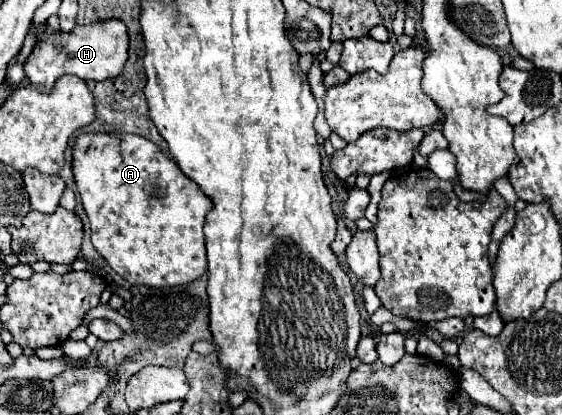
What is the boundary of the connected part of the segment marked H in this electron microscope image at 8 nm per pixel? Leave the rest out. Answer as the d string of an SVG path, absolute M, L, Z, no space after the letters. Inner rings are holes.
M109 18L103 22L93 22L87 26L75 26L71 32L53 32L51 36L37 42L31 56L25 62L25 74L31 80L31 84L39 86L53 86L57 78L65 74L73 74L81 80L109 80L117 78L123 72L123 66L127 62L127 50L129 50L129 38L127 28L121 20Z

